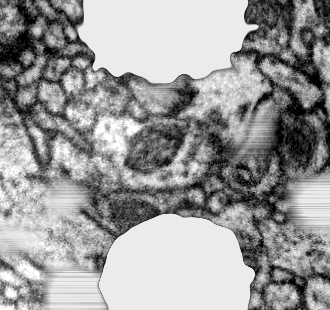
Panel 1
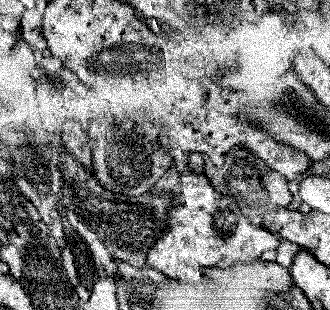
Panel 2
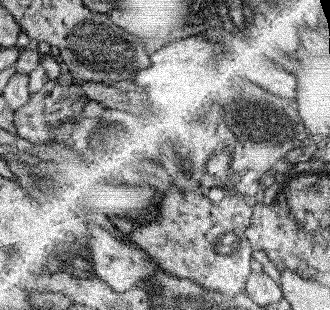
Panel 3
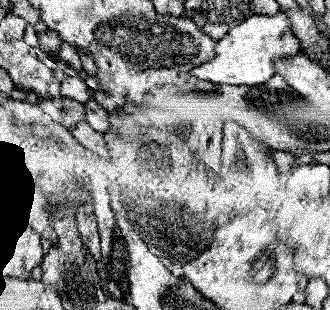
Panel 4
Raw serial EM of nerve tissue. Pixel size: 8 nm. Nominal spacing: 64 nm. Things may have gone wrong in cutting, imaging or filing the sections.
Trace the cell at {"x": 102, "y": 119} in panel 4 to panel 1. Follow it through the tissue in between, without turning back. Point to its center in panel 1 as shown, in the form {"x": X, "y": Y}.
{"x": 72, "y": 81}

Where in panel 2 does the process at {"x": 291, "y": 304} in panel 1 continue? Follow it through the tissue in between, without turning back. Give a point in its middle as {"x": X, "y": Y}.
{"x": 261, "y": 275}

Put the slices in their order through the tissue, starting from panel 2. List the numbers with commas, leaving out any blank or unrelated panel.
2, 4, 3, 1

